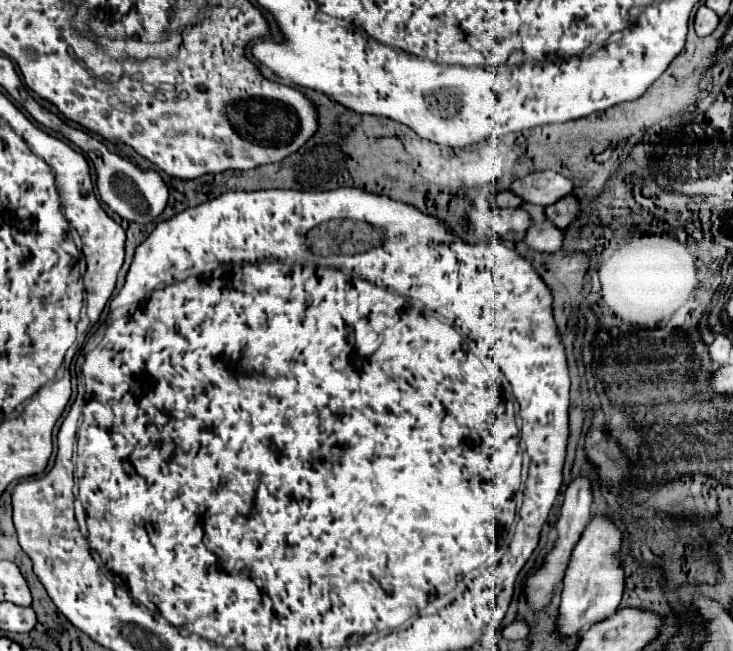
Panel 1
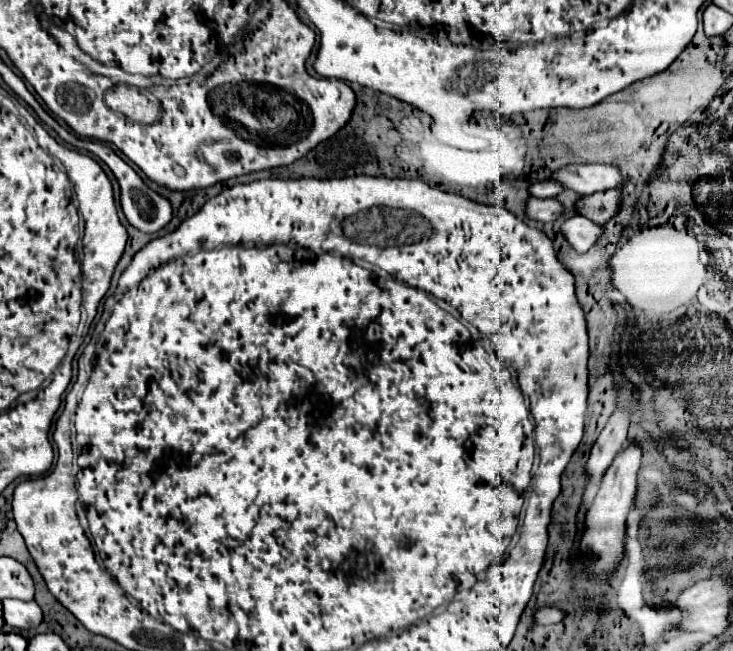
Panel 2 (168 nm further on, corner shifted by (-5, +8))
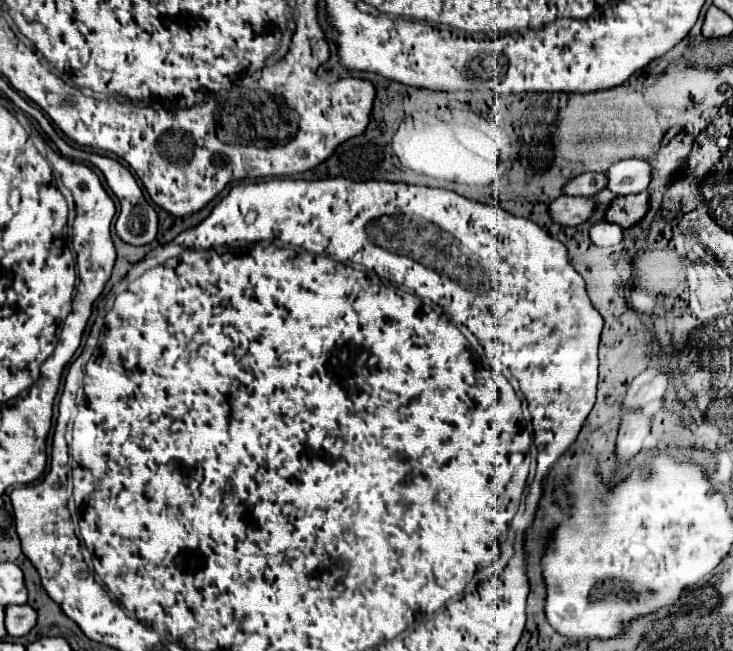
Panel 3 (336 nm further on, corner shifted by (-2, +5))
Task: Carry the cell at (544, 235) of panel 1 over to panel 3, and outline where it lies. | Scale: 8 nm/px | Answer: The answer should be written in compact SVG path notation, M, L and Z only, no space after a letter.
M602 222L590 228L590 238L596 246L614 246L624 240L624 228L610 222Z

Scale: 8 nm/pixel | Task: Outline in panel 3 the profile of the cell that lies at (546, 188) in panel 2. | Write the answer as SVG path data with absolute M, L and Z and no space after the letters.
M586 172L578 178L574 178L564 192L568 196L594 196L600 190L604 190L608 184L608 176L604 172Z

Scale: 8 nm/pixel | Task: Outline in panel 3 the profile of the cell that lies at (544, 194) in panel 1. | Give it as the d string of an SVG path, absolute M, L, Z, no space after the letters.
M620 160L608 170L608 188L618 196L638 194L650 186L652 180L652 166L648 160Z

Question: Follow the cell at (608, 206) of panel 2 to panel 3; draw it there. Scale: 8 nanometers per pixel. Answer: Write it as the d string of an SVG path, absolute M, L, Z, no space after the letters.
M640 192L640 194L630 194L630 196L618 196L612 206L606 212L606 220L608 222L616 222L622 228L630 228L634 224L638 224L650 206L650 196L648 192Z

